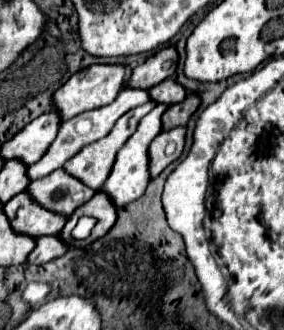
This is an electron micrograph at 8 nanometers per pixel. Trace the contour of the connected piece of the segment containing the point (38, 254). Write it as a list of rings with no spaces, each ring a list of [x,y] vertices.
[[[55,234],[55,236],[51,236],[51,238],[37,238],[37,246],[35,246],[35,250],[31,252],[29,262],[45,264],[45,262],[49,262],[49,260],[53,260],[53,258],[63,256],[67,250],[69,250],[69,244],[59,242],[59,234]]]

